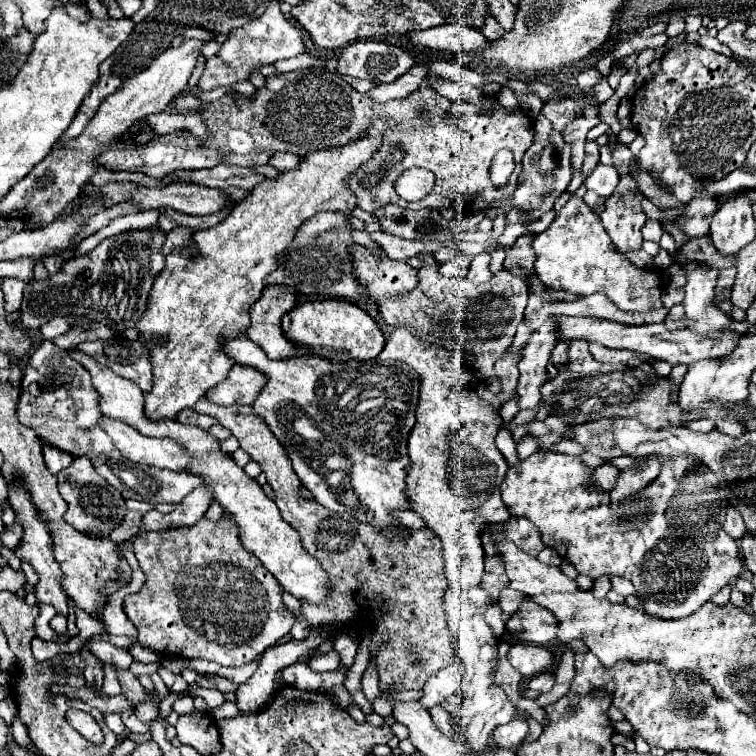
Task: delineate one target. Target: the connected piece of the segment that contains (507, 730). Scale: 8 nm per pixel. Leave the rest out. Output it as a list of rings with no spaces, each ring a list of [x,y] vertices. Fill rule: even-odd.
[[[515,718],[503,726],[499,726],[493,732],[493,740],[499,748],[519,748],[519,744],[525,740],[525,736],[529,734],[529,724],[523,718]]]

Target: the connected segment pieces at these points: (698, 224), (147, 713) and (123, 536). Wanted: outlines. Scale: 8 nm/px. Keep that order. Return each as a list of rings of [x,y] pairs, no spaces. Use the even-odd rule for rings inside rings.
[[[697,194],[691,204],[685,204],[683,216],[677,216],[673,224],[683,224],[683,232],[687,232],[687,236],[701,238],[709,232],[711,216],[715,210],[715,194]]]
[[[153,699],[147,700],[145,704],[137,706],[135,709],[136,715],[144,721],[151,721],[158,716],[159,709]]]
[[[129,512],[123,520],[121,520],[121,524],[111,532],[111,540],[113,542],[123,542],[123,540],[129,540],[129,538],[133,538],[135,534],[137,534],[137,530],[139,530],[139,520],[141,520],[141,512]]]

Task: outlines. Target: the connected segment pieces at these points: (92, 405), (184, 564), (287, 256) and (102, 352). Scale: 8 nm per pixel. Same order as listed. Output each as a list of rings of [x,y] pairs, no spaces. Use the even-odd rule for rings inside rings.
[[[45,340],[41,344],[41,348],[29,358],[25,372],[23,372],[23,380],[21,380],[21,394],[17,400],[17,416],[19,422],[23,422],[23,426],[35,430],[35,434],[49,446],[55,446],[75,458],[79,456],[87,456],[93,462],[93,468],[97,470],[97,474],[101,474],[113,488],[117,488],[121,492],[121,496],[133,498],[133,500],[141,500],[141,502],[149,502],[149,504],[157,504],[157,502],[181,502],[193,488],[197,488],[199,484],[203,484],[199,480],[199,476],[191,476],[187,472],[171,472],[171,470],[157,470],[157,468],[147,468],[145,470],[141,466],[131,464],[129,460],[125,460],[115,446],[111,444],[111,438],[105,434],[103,428],[99,428],[99,420],[103,418],[103,412],[99,412],[99,394],[95,392],[93,384],[91,384],[91,376],[89,372],[75,360],[71,360],[69,352],[65,352],[63,348],[55,346],[51,340]]]
[[[227,514],[217,522],[203,516],[189,528],[143,532],[133,540],[133,552],[147,580],[139,592],[125,596],[123,610],[137,626],[137,642],[157,654],[181,654],[183,658],[205,658],[221,666],[243,666],[265,648],[275,646],[297,620],[285,606],[283,588],[275,576],[239,544],[239,528]]]
[[[319,212],[315,218],[307,220],[289,244],[287,250],[281,252],[277,260],[277,270],[269,274],[265,284],[283,284],[295,290],[299,302],[309,300],[347,300],[355,302],[367,288],[363,288],[355,276],[353,258],[349,254],[351,246],[355,246],[351,238],[351,224],[343,212]]]
[[[115,338],[115,340],[97,340],[97,342],[81,342],[79,346],[79,352],[85,352],[89,354],[91,358],[95,358],[99,364],[103,366],[109,366],[113,372],[117,372],[119,376],[123,378],[129,378],[133,380],[143,392],[149,392],[151,390],[151,380],[153,380],[153,374],[151,374],[151,362],[149,362],[149,352],[147,348],[143,348],[141,342],[129,342],[129,340],[123,340],[123,338]]]

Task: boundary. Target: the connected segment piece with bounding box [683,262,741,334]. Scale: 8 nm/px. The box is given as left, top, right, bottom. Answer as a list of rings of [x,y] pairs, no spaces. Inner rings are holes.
[[[687,262],[687,286],[685,286],[685,318],[687,318],[687,330],[697,334],[707,334],[729,326],[741,326],[729,322],[729,318],[719,310],[711,308],[711,296],[717,282],[717,270],[709,272],[697,272],[693,262]]]

